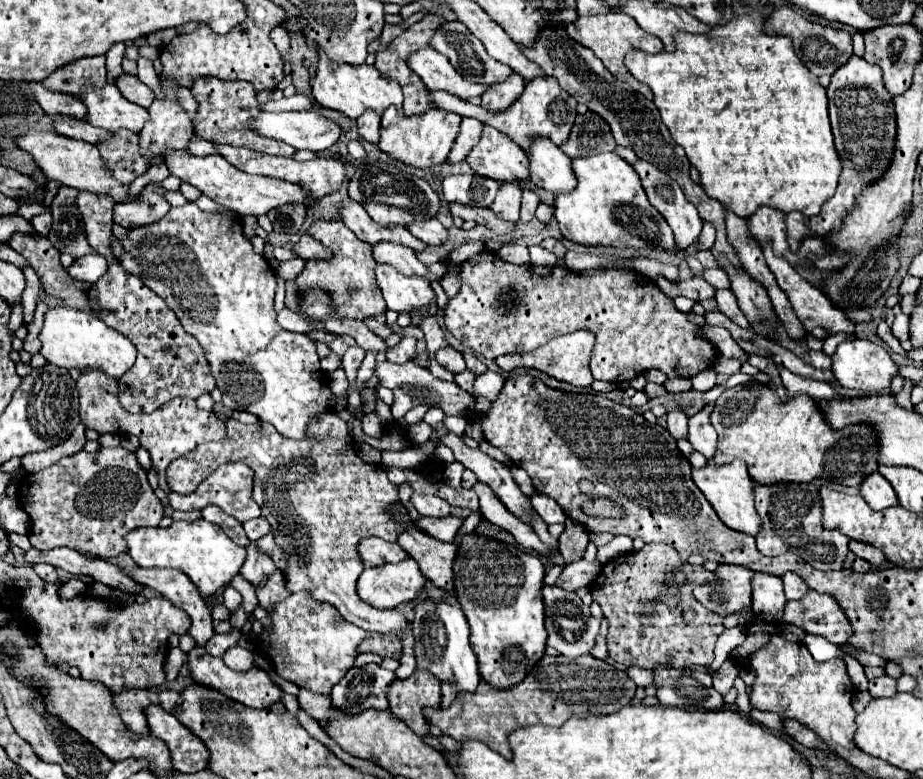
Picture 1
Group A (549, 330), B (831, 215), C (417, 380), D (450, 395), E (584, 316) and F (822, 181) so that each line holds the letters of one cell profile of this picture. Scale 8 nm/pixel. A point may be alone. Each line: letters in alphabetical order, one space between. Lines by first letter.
A E
B
C D
F

